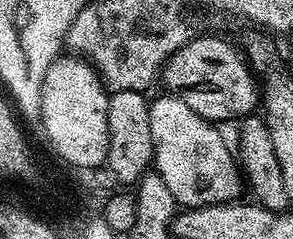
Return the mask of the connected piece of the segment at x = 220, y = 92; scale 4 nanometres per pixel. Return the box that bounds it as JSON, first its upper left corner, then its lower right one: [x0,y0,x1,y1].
[160,35,260,125]

